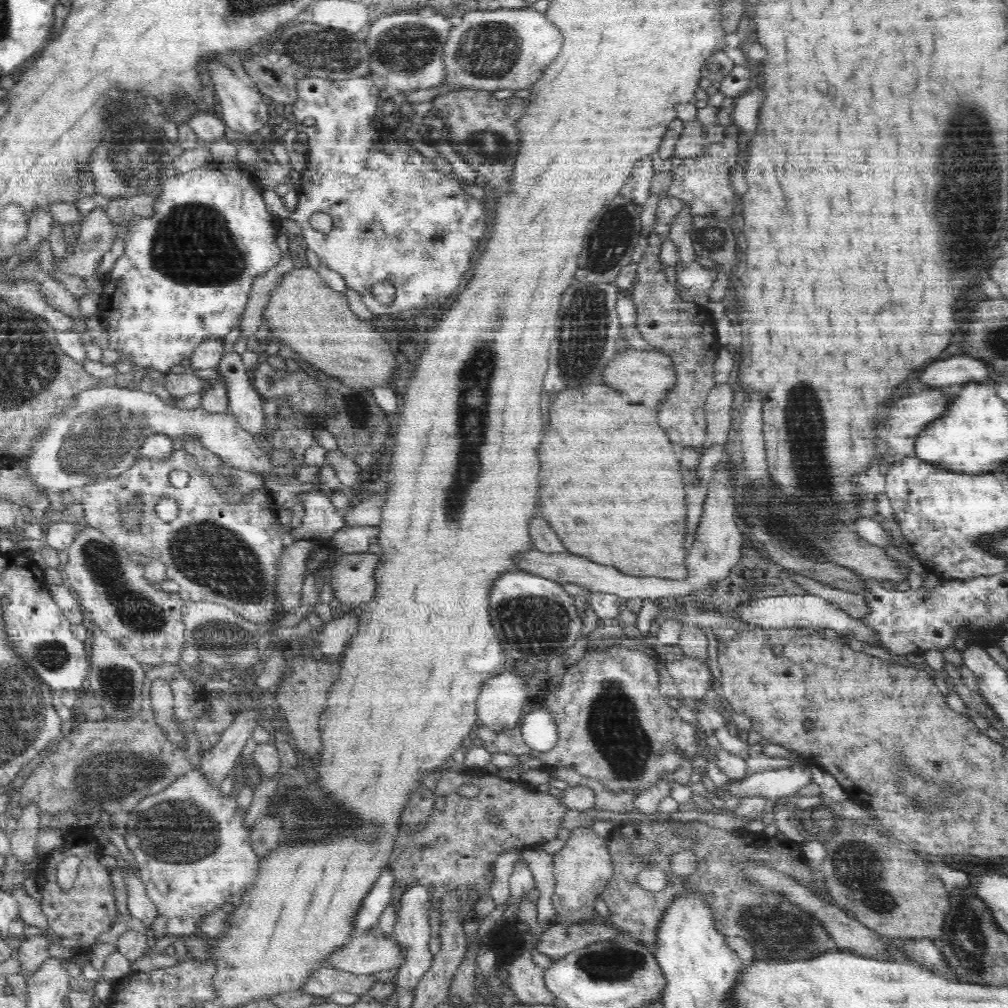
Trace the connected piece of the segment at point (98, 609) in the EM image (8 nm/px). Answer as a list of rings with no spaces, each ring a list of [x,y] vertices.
[[[84,527],[74,536],[74,540],[68,546],[67,554],[68,562],[64,570],[68,580],[74,591],[78,593],[80,606],[97,627],[122,643],[140,664],[160,666],[162,663],[177,664],[179,660],[182,660],[180,652],[186,642],[181,610],[188,603],[182,600],[180,594],[166,593],[158,585],[150,584],[145,578],[144,567],[132,561],[130,555],[111,542],[103,532],[93,527]]]

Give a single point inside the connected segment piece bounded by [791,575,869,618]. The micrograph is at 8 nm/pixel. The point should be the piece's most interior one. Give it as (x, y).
(851, 603)

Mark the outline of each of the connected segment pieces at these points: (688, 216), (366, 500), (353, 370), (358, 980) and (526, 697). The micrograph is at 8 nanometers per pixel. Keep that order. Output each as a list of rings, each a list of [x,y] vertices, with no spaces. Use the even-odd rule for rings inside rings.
[[[685,204],[670,224],[668,238],[676,245],[678,251],[677,264],[688,266],[695,261],[696,254],[691,239],[693,218],[694,215],[691,214],[690,207]]]
[[[387,492],[375,495],[360,493],[357,501],[344,514],[344,527],[354,528],[380,524],[381,508],[386,497]]]
[[[301,267],[282,276],[270,292],[262,317],[264,325],[270,329],[270,339],[291,348],[313,368],[335,377],[345,386],[371,390],[380,384],[383,387],[390,384],[396,358],[386,341],[382,340],[384,337],[353,314],[346,295],[330,289],[319,271]]]
[[[318,967],[299,988],[300,992],[326,997],[335,992],[367,994],[370,987],[378,982],[374,975],[355,975],[334,967]]]
[[[505,670],[482,685],[477,719],[492,731],[510,730],[516,726],[522,708],[532,702],[526,681]]]

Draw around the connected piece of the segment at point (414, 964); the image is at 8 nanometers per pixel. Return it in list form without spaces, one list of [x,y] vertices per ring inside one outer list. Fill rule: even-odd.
[[[416,884],[416,886],[404,890],[404,894],[400,898],[400,908],[397,911],[393,934],[396,936],[398,946],[402,947],[403,961],[399,966],[395,982],[397,987],[409,990],[409,992],[415,990],[433,961],[435,945],[430,936],[430,924],[428,923],[430,897],[431,894],[427,888]]]

